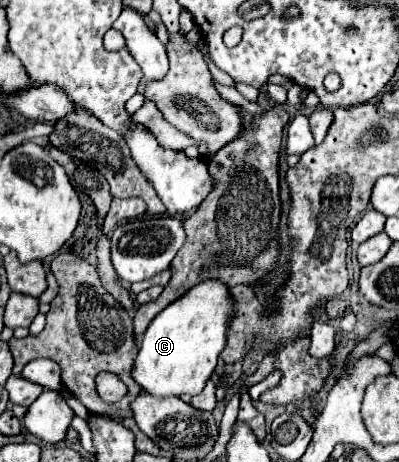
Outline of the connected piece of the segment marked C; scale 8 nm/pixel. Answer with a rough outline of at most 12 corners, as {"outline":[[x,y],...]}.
{"outline":[[196,284],[150,322],[134,380],[154,396],[202,392],[236,300]]}

